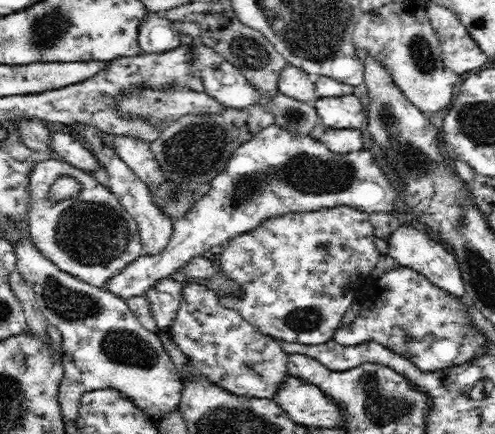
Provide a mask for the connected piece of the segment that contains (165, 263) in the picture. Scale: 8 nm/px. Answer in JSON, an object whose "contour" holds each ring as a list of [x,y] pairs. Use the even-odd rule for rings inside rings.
{"contour":[[[269,125],[259,131],[250,141],[242,143],[228,159],[226,167],[211,181],[211,189],[202,197],[196,197],[196,203],[180,219],[173,220],[173,234],[168,245],[157,255],[144,254],[130,263],[119,275],[106,283],[106,289],[118,297],[128,298],[145,295],[160,279],[168,278],[178,272],[194,257],[200,257],[215,245],[244,234],[258,227],[268,218],[290,212],[311,212],[336,206],[350,206],[358,211],[391,212],[394,209],[396,192],[390,180],[378,167],[376,160],[379,152],[373,146],[368,150],[350,153],[334,153],[320,140],[314,140],[310,134],[291,134],[290,131]]]}

